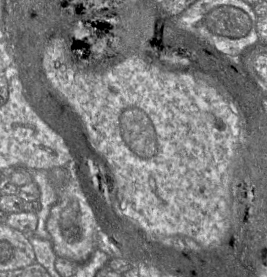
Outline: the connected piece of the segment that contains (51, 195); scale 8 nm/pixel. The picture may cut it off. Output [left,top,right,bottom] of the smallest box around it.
[29,167,68,241]

